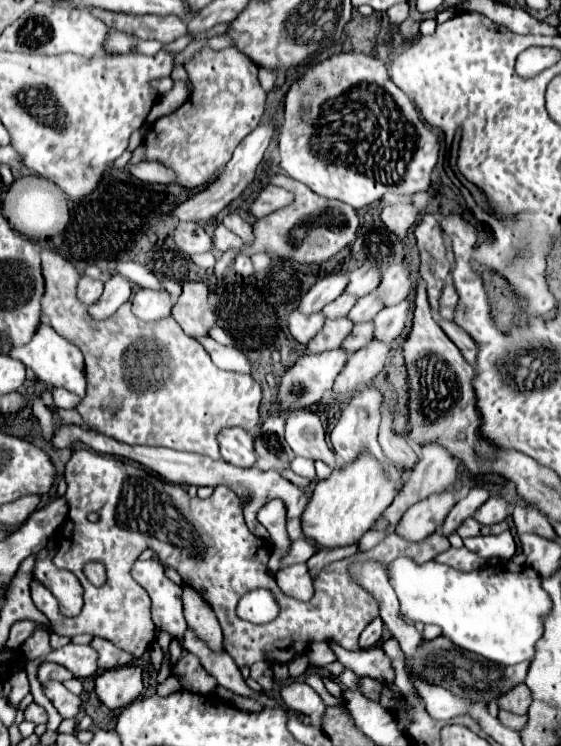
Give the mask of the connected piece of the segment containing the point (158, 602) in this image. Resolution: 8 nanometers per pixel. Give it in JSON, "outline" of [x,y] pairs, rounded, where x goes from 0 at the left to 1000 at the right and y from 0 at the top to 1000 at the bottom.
{"outline":[[[267,748],[260,753],[242,751],[235,759],[235,775],[271,802],[271,831],[278,842],[310,855],[324,855],[335,842],[324,823],[324,788],[296,775],[292,759],[282,753],[282,748]]]}

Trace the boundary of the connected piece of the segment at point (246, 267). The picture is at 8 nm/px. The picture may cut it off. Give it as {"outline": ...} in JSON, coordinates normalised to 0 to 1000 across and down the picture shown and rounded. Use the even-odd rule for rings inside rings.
{"outline":[[[421,343],[421,349],[417,349],[417,362],[421,362],[428,370],[449,370],[449,367],[453,367],[449,349],[446,349],[442,343]]]}

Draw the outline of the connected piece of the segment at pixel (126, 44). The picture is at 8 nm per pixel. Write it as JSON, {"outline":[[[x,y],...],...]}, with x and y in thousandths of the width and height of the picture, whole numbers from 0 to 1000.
{"outline":[[[200,40],[189,56],[189,70],[235,70],[235,62],[239,62],[235,48],[217,46],[214,40]]]}

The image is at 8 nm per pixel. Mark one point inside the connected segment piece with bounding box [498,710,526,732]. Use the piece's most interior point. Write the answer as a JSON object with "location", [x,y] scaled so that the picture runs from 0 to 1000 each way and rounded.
{"location":[913,966]}

